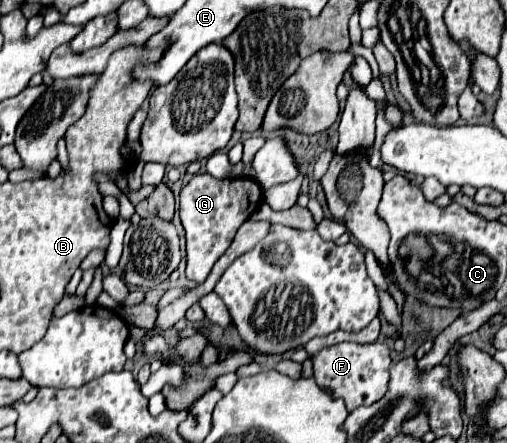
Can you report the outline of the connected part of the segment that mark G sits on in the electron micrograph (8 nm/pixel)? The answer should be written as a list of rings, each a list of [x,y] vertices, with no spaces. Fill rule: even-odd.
[[[195,174],[193,180],[183,186],[179,196],[179,214],[187,234],[187,278],[195,284],[203,284],[213,264],[231,246],[239,226],[263,204],[263,192],[251,178],[217,180],[209,174]]]

